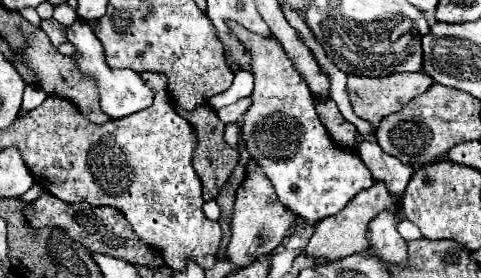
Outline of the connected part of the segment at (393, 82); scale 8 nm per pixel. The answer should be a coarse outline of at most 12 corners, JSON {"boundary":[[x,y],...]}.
{"boundary":[[425,72],[349,74],[353,112],[377,130],[433,84]]}

